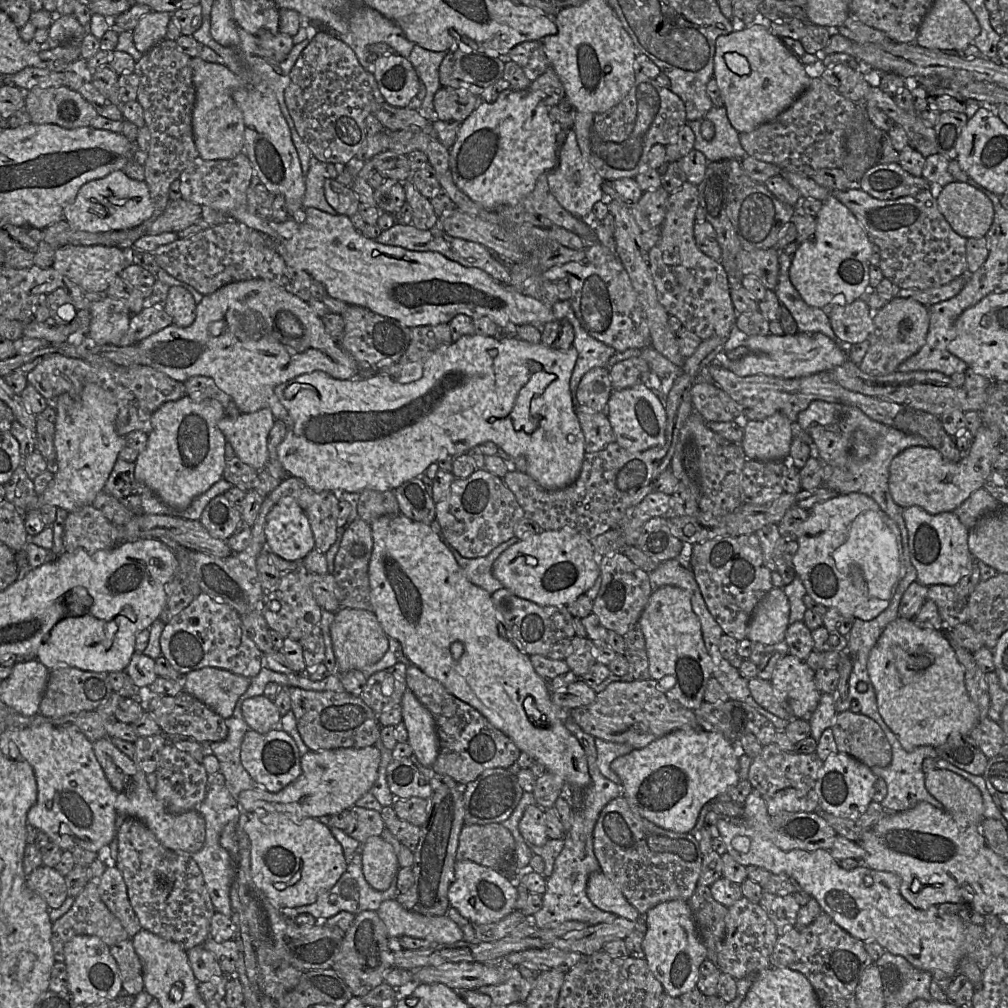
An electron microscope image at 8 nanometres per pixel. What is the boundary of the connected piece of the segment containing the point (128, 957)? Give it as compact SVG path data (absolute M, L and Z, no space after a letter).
M132 939L123 940L109 949L120 971L123 992L136 997L144 991L144 984L142 964L134 950Z

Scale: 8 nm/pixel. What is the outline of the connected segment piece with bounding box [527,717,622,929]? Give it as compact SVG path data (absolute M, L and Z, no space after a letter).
M570 717L565 722L566 728L578 739L583 747L587 763L590 784L582 791L573 791L566 787L564 795L572 803L572 825L563 837L564 846L554 862L553 872L546 881L546 891L542 895L543 906L527 922L539 929L550 929L567 921L579 921L594 926L612 923L616 915L604 912L594 906L587 896L586 888L591 873L600 871L599 862L593 850L593 830L603 807L614 798L622 795L622 786L604 777L597 765L595 737L585 733Z

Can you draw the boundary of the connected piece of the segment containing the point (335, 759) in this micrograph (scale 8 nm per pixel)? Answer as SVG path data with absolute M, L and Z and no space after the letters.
M376 746L310 750L301 756L301 774L290 785L279 792L269 792L262 786L243 790L237 802L242 810L251 813L263 809L269 813L293 814L304 818L333 815L349 810L370 791L377 780L380 761L381 753Z

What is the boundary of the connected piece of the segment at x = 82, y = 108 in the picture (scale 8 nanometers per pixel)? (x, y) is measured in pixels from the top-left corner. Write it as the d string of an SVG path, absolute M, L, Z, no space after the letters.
M65 86L33 88L24 92L25 107L34 124L56 124L67 129L92 127L93 120L98 116L95 108L78 91Z

